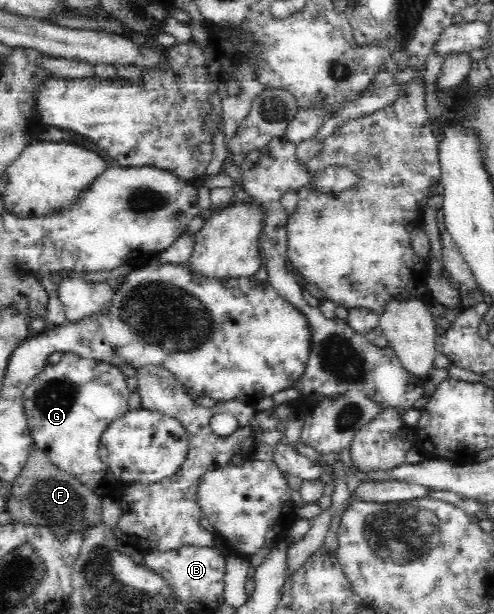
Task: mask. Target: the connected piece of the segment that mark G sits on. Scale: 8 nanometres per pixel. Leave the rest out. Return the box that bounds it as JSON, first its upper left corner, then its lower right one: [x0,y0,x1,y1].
[22,352,129,495]

